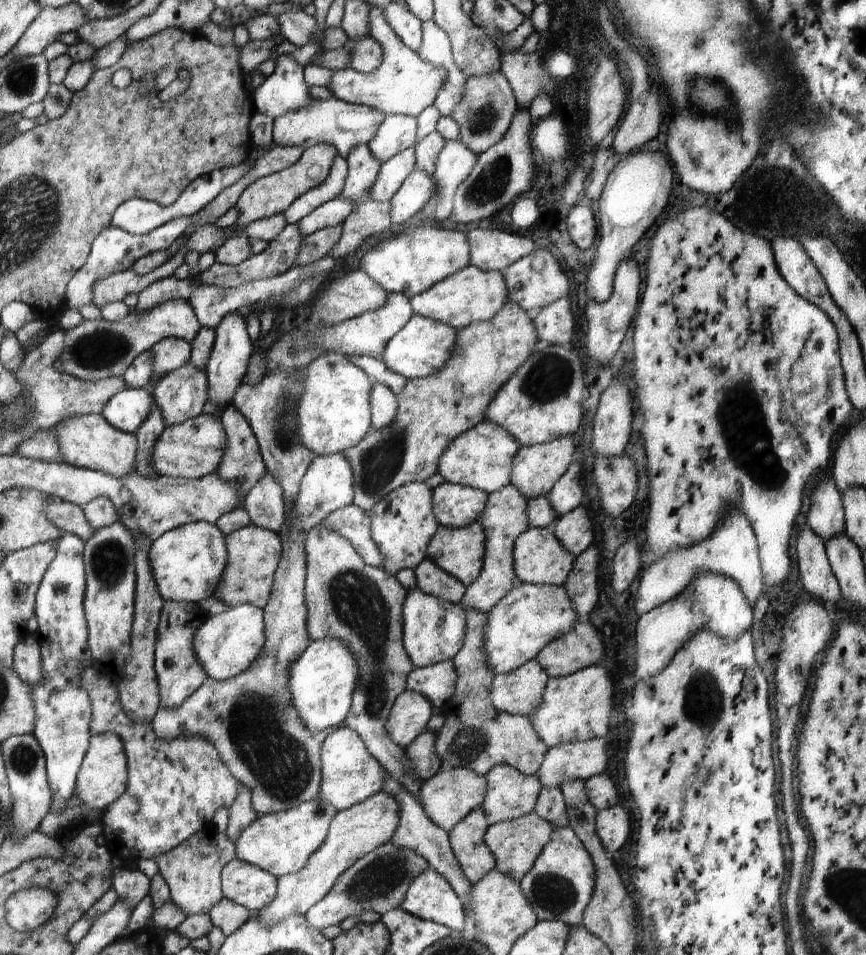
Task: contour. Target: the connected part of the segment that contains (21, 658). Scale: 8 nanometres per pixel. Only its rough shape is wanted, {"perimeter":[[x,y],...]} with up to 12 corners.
{"perimeter":[[22,636],[13,668],[29,685],[43,679],[42,645]]}

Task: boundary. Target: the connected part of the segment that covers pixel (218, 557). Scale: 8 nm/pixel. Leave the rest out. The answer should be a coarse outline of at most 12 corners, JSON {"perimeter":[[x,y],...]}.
{"perimeter":[[216,524],[160,535],[149,556],[163,599],[215,596],[228,558]]}

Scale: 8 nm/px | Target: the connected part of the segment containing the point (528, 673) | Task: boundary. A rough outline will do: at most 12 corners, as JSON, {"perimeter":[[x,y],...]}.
{"perimeter":[[534,658],[495,676],[491,701],[532,718],[549,678]]}

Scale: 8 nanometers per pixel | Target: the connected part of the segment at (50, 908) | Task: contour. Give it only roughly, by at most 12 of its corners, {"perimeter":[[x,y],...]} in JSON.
{"perimeter":[[46,887],[18,891],[5,902],[18,932],[34,931],[54,914]]}

